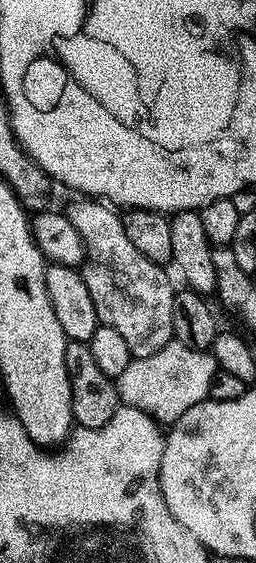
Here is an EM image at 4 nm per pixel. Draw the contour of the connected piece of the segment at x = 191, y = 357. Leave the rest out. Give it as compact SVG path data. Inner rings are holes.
M171 342L160 350L160 354L152 354L152 358L132 360L128 370L116 380L118 398L125 407L148 414L159 426L172 426L180 422L188 410L210 399L212 378L216 378L219 370L210 352L192 350L183 344Z

